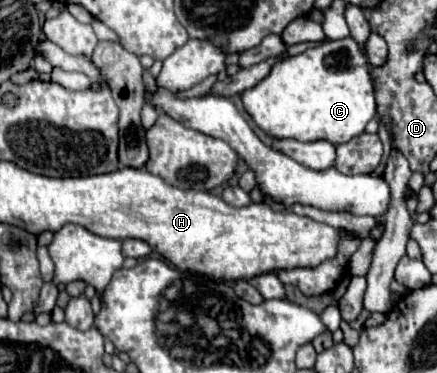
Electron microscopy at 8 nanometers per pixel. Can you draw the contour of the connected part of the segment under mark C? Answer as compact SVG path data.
M352 37L326 41L320 47L306 49L304 53L288 57L280 65L274 65L266 79L262 79L258 85L242 93L242 105L244 105L244 111L252 117L252 121L270 137L298 139L298 141L326 139L334 145L348 143L352 137L362 135L366 123L376 117L370 65L366 61L366 55L352 41Z

